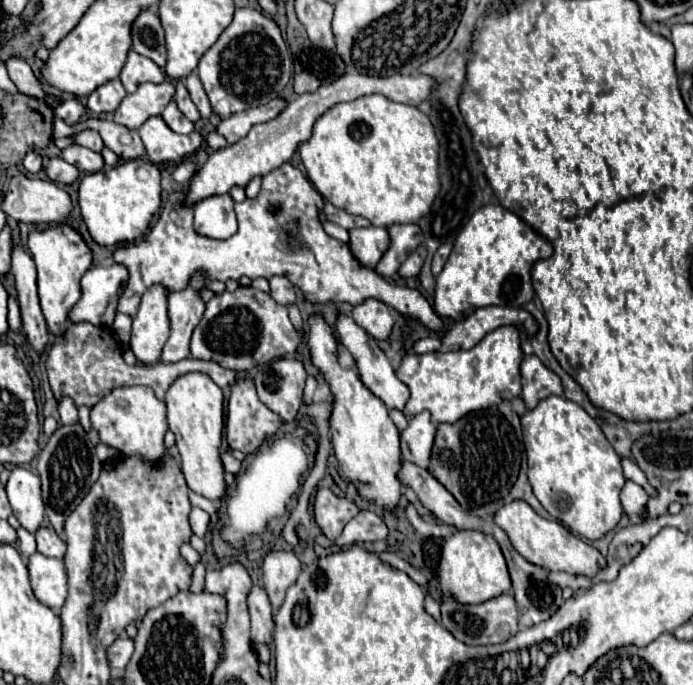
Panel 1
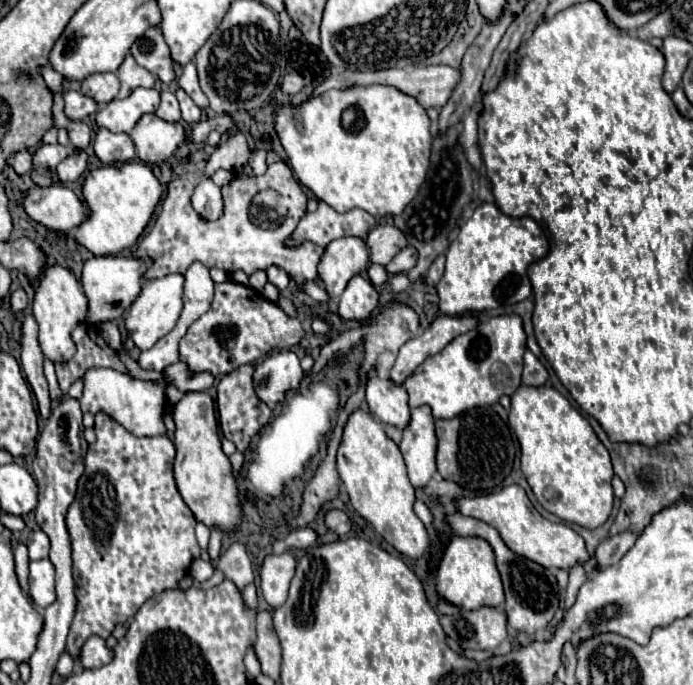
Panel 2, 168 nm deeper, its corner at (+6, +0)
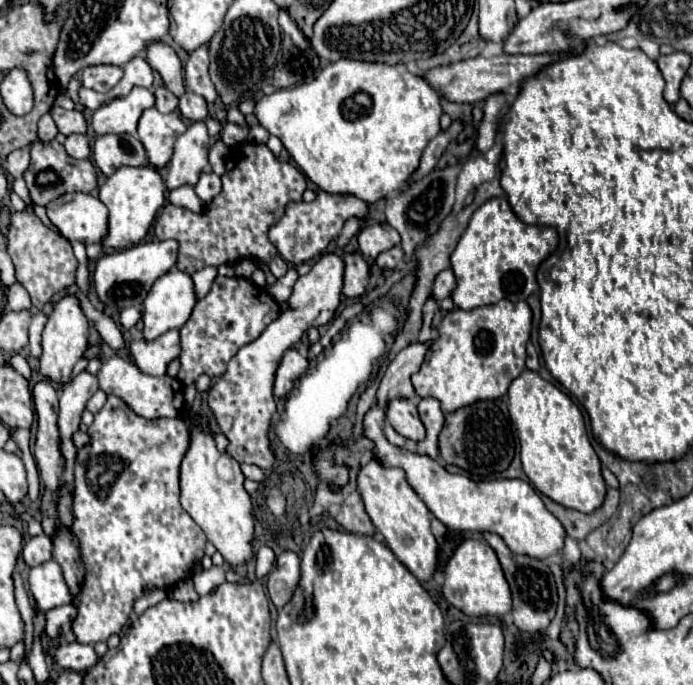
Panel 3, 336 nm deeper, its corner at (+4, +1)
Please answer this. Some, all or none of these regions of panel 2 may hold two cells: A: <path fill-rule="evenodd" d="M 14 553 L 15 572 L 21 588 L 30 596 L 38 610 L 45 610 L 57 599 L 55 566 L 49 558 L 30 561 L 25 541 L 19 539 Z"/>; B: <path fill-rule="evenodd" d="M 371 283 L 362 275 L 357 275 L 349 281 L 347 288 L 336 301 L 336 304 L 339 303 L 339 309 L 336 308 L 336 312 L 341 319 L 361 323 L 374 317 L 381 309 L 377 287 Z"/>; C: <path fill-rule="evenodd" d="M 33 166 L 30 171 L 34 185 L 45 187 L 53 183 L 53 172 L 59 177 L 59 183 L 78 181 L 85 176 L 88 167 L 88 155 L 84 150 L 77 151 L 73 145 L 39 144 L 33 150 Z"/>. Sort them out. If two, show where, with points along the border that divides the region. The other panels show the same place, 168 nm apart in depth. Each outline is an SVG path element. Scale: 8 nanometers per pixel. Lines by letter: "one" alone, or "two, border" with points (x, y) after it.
A: two, border (30, 561), (27, 565), (28, 593)
B: one
C: two, border (77, 152), (66, 156), (55, 167), (56, 171)

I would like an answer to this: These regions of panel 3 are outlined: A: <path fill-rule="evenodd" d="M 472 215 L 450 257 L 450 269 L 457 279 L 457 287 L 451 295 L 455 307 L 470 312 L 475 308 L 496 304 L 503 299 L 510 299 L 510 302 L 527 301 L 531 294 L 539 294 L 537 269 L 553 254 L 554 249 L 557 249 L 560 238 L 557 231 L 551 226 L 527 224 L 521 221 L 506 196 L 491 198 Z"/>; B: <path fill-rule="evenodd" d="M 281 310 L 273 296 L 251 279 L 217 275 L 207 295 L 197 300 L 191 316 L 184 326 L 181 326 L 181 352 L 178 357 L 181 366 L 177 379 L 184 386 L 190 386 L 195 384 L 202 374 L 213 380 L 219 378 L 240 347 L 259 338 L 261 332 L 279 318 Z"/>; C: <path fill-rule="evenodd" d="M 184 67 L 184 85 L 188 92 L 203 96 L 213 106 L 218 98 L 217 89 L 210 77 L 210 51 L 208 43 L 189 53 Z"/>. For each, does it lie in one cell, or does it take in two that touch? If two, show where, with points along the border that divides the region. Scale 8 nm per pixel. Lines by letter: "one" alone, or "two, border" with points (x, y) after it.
A: one
B: one
C: one

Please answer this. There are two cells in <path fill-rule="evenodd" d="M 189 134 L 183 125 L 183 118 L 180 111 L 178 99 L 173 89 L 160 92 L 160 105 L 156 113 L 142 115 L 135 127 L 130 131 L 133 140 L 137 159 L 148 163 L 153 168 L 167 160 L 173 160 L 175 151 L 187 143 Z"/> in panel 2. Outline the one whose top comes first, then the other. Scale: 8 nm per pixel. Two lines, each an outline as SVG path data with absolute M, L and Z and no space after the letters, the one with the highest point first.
M173 89L160 92L160 105L156 115L168 123L183 123L178 99L176 99Z
M156 113L142 115L135 127L130 131L133 140L137 159L143 163L148 163L153 168L167 160L173 160L175 151L187 143L189 134L186 132L183 123L168 123L160 119Z

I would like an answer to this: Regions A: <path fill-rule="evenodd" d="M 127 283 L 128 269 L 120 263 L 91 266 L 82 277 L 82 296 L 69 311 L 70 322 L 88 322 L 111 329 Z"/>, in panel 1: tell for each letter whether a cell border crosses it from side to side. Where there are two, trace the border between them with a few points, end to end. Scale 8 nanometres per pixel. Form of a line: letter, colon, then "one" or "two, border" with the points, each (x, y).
A: one

